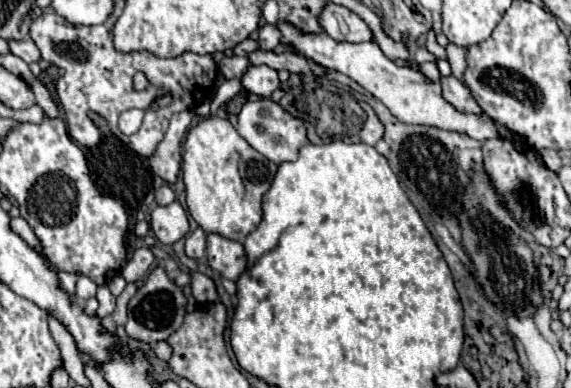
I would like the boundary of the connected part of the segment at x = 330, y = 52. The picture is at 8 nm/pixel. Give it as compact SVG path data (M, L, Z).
M278 22L278 28L282 30L284 44L292 44L306 58L350 76L364 90L374 94L404 124L420 124L420 126L434 126L442 130L462 132L480 142L500 136L496 122L488 114L468 114L456 110L448 100L444 100L438 82L430 80L428 76L424 76L414 68L396 66L390 58L384 56L384 52L376 42L360 42L360 44L334 42L328 34L298 34L298 30L294 30L294 26L286 26L286 22Z

